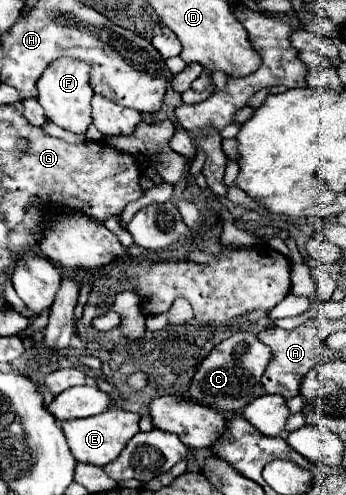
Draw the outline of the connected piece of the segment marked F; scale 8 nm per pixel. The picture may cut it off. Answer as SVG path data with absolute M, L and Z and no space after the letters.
M57 58L51 62L37 80L37 100L45 108L45 116L57 126L71 132L85 132L91 124L91 98L89 86L89 62L77 62L77 58Z

